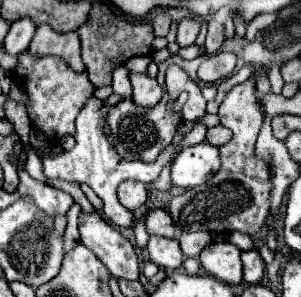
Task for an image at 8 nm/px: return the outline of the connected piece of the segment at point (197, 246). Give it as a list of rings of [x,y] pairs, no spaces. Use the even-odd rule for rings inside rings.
[[[186,232],[180,236],[178,242],[180,242],[184,256],[196,258],[204,250],[204,246],[208,246],[212,242],[212,236],[208,232]]]

